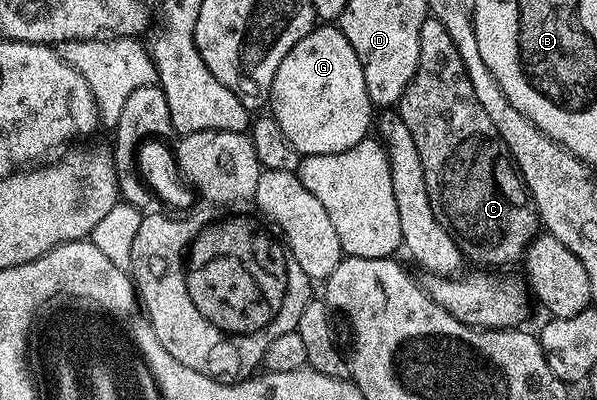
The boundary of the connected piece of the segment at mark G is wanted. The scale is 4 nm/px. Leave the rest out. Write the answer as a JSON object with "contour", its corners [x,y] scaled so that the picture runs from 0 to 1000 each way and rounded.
{"contour":[[[533,60],[476,150],[469,150],[469,170],[462,170],[462,190],[452,223],[451,283],[469,310],[469,330],[497,370],[501,388],[561,385],[576,380],[623,325],[623,258],[616,240],[616,220],[610,210],[610,170],[571,73],[559,60]]]}

